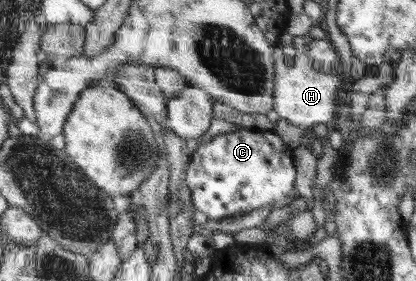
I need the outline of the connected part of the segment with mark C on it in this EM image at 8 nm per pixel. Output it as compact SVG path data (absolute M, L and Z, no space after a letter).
M241 127L234 132L219 134L204 145L199 145L191 154L191 159L183 176L188 188L191 190L191 201L196 209L204 212L212 220L233 217L236 214L247 214L252 210L263 206L284 208L292 202L294 196L299 196L294 192L294 160L292 160L292 150L284 146L282 138L278 142L278 136L272 132L250 132L250 128Z

